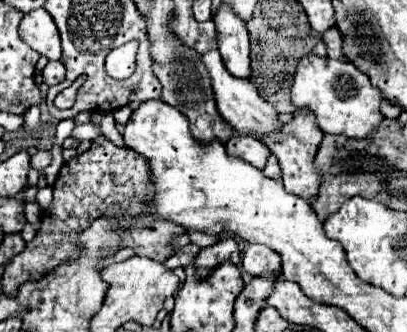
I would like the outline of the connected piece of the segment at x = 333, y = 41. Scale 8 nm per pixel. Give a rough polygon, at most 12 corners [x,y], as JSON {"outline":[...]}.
{"outline":[[339,29],[325,31],[331,59],[349,61],[343,53],[343,35]]}

